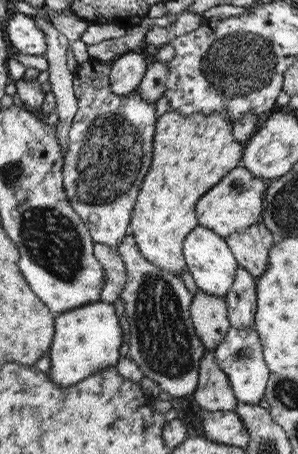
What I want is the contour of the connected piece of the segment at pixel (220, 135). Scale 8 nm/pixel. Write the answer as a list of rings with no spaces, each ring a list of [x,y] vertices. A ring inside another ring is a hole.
[[[167,110],[157,117],[155,121],[155,134],[153,135],[153,154],[151,155],[151,163],[149,169],[139,185],[137,195],[135,195],[135,203],[131,209],[131,215],[128,226],[128,233],[135,238],[135,246],[141,252],[141,256],[173,274],[173,276],[181,276],[185,270],[186,264],[182,254],[182,244],[185,236],[195,228],[195,203],[197,199],[213,185],[217,184],[225,174],[232,168],[240,164],[242,157],[243,144],[239,144],[233,138],[232,123],[219,116],[219,114],[199,114],[195,112],[191,116],[181,116],[173,110]]]

